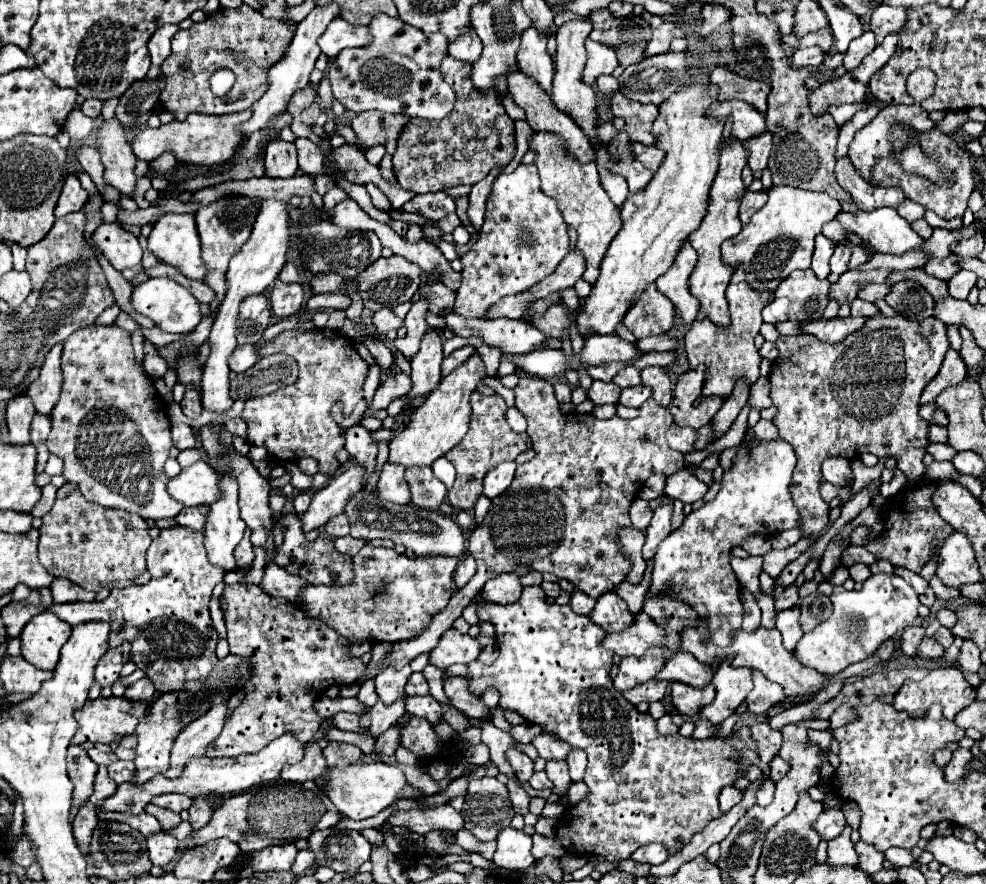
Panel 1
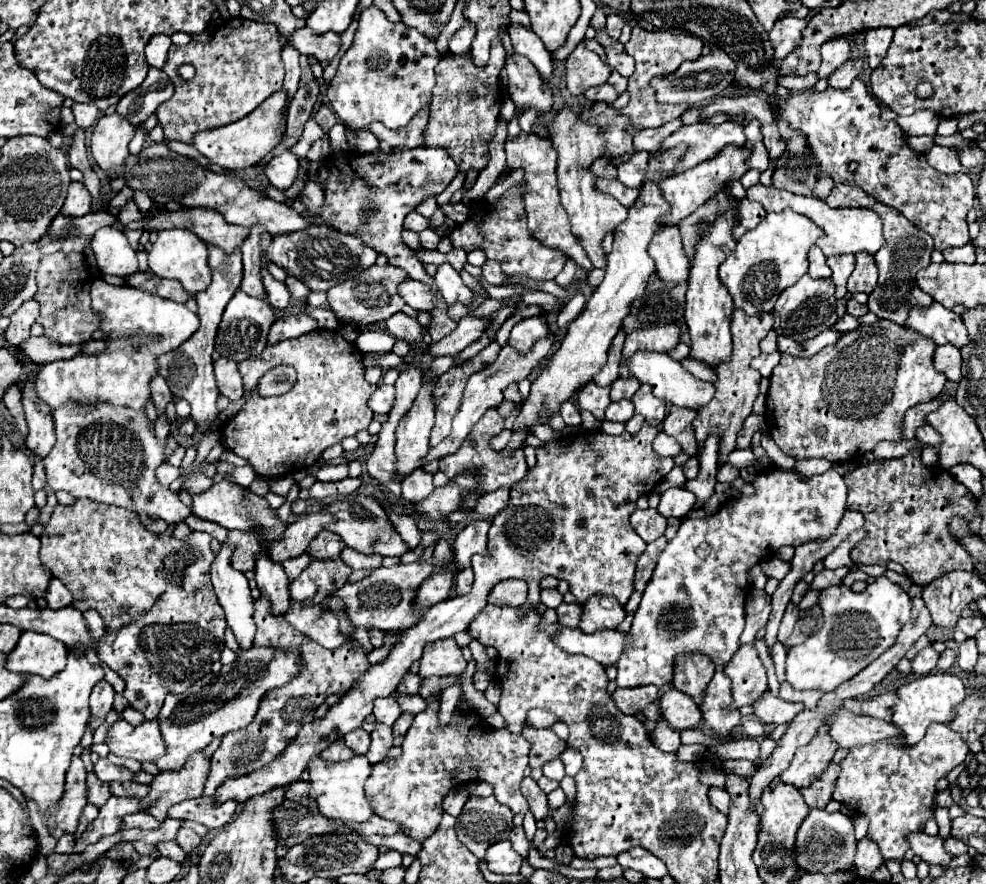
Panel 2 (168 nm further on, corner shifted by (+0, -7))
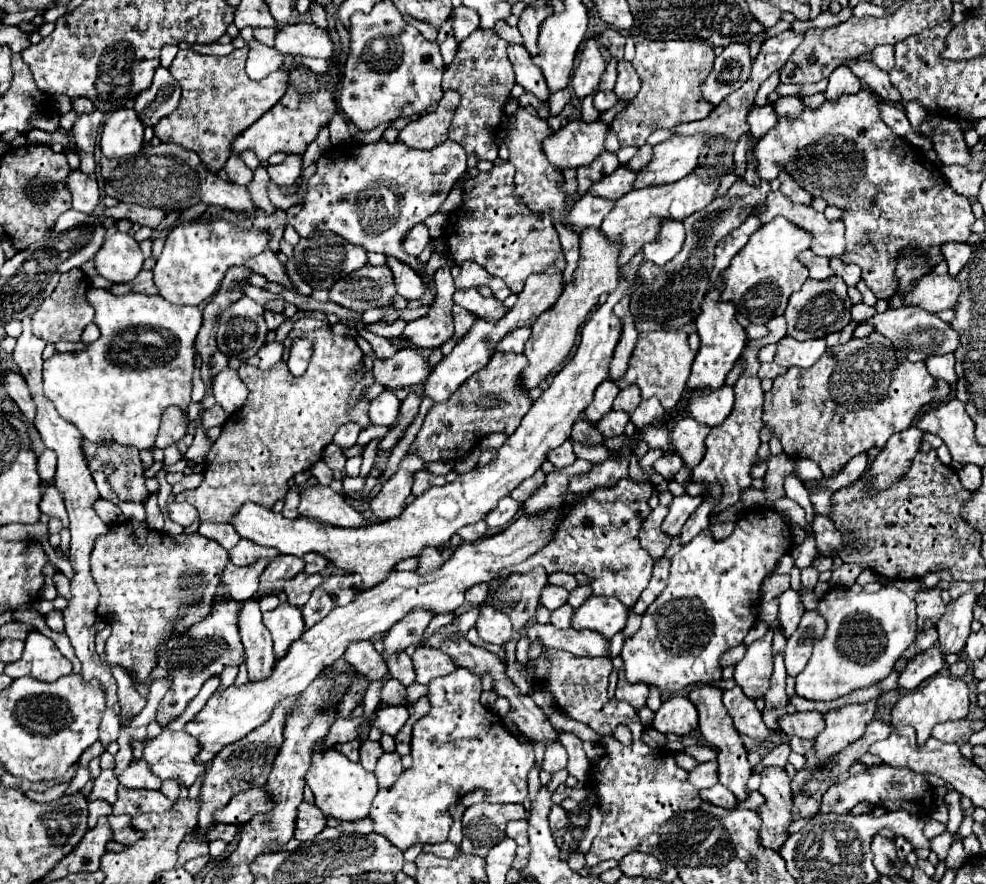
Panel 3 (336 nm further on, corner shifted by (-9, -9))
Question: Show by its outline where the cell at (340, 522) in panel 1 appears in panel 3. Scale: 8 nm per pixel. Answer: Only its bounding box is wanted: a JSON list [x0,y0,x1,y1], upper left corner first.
[304,553,328,573]

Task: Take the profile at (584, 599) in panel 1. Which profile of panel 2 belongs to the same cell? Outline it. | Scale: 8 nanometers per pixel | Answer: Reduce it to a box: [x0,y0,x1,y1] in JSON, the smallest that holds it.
[557,603,581,627]

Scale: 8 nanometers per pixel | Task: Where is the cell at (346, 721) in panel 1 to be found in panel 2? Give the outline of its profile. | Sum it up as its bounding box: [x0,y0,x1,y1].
[343,729,371,755]

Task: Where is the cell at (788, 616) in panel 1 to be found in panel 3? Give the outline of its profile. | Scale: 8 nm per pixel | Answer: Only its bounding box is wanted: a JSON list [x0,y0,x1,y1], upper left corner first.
[778,589,804,637]

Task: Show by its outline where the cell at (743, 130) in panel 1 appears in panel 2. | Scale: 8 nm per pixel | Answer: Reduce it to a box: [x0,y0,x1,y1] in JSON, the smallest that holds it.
[661,121,745,173]

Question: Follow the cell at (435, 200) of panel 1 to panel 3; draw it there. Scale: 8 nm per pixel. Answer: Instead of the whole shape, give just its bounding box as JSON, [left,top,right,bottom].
[404,223,430,255]

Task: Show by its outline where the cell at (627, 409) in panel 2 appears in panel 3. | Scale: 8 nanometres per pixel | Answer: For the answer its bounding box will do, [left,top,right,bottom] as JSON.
[596,411,630,437]

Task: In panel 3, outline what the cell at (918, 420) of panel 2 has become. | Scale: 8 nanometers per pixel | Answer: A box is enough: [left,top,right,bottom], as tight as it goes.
[868,425,924,489]

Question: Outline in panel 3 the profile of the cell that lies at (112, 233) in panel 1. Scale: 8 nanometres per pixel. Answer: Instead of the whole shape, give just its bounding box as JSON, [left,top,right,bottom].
[94,233,144,283]

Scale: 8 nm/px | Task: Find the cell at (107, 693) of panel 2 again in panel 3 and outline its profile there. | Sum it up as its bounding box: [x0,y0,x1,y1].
[100,707,120,747]

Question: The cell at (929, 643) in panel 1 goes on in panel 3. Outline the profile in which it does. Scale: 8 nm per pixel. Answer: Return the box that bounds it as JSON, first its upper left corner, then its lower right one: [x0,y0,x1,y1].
[898,645,944,691]

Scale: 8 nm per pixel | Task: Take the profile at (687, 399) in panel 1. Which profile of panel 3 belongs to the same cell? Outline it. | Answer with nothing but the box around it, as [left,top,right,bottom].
[672,417,710,467]

